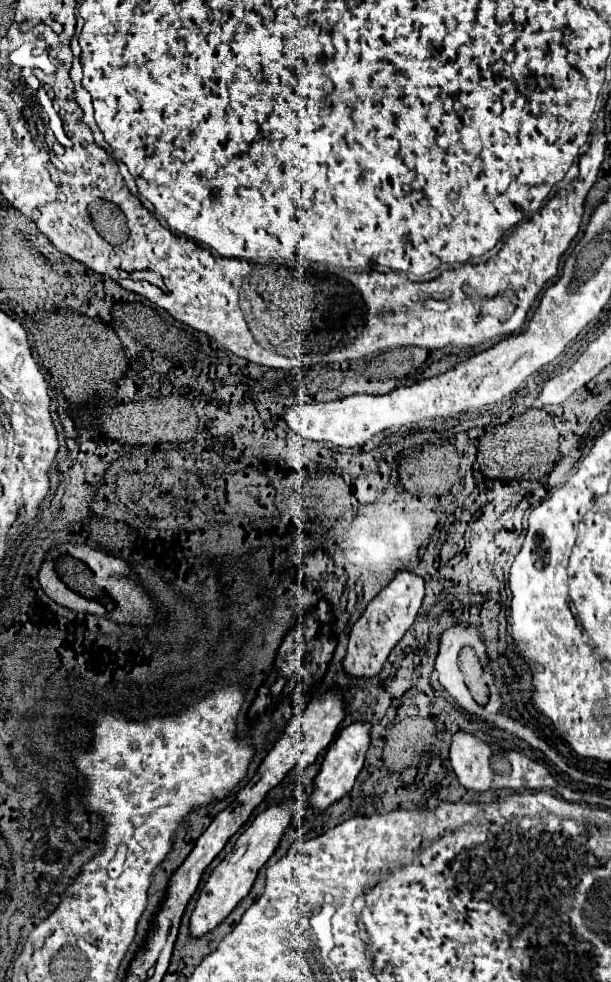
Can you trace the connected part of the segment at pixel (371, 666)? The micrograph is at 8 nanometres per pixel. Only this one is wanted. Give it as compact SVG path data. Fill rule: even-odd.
M400 572L364 610L360 620L350 630L350 642L342 668L350 678L370 680L380 674L390 650L400 642L404 632L412 626L424 598L424 580L410 572Z

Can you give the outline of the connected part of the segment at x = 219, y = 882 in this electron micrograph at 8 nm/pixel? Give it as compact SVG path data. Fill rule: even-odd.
M291 797L282 800L280 806L272 806L266 812L262 812L262 814L256 816L256 820L236 840L232 854L228 854L214 868L214 872L210 874L206 886L202 888L200 898L198 898L198 904L196 904L196 908L192 912L192 918L190 918L190 936L192 938L206 936L210 930L214 930L236 908L236 904L250 892L250 888L252 888L252 884L254 884L254 880L258 876L258 870L274 854L274 850L276 850L276 846L280 842L280 836L284 834L284 830L288 828L288 824L295 819L303 822L307 809L306 802ZM236 852L240 852L240 854L236 854Z

